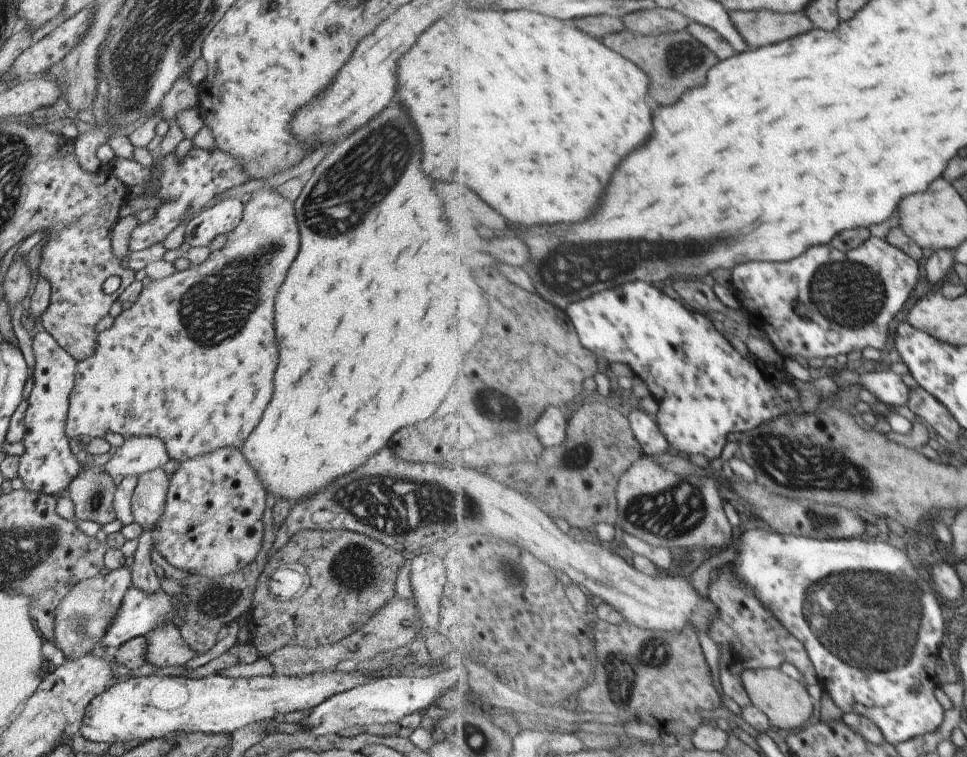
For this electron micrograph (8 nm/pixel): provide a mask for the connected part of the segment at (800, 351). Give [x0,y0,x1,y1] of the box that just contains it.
[732,237,920,360]

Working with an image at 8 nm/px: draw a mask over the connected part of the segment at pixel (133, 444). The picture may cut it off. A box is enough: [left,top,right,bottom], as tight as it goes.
[101,434,170,478]

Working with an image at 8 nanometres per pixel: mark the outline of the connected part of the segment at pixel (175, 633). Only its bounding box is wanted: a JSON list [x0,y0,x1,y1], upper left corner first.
[145,619,197,667]

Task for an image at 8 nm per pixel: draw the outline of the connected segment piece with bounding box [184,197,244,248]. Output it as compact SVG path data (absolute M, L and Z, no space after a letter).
M239 197L222 199L187 222L184 238L191 247L208 247L216 236L232 232L240 224L243 212Z

